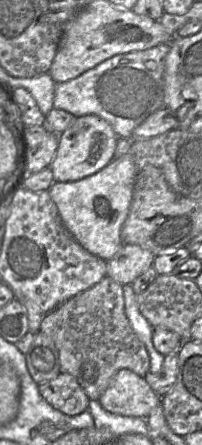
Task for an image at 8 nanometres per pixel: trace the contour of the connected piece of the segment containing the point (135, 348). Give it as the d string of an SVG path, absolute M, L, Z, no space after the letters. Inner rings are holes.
M105 276L97 284L69 298L42 317L40 331L54 342L59 353L61 372L74 376L90 400L98 401L112 377L121 369L131 370L143 378L149 371L148 351L125 314L122 286Z

